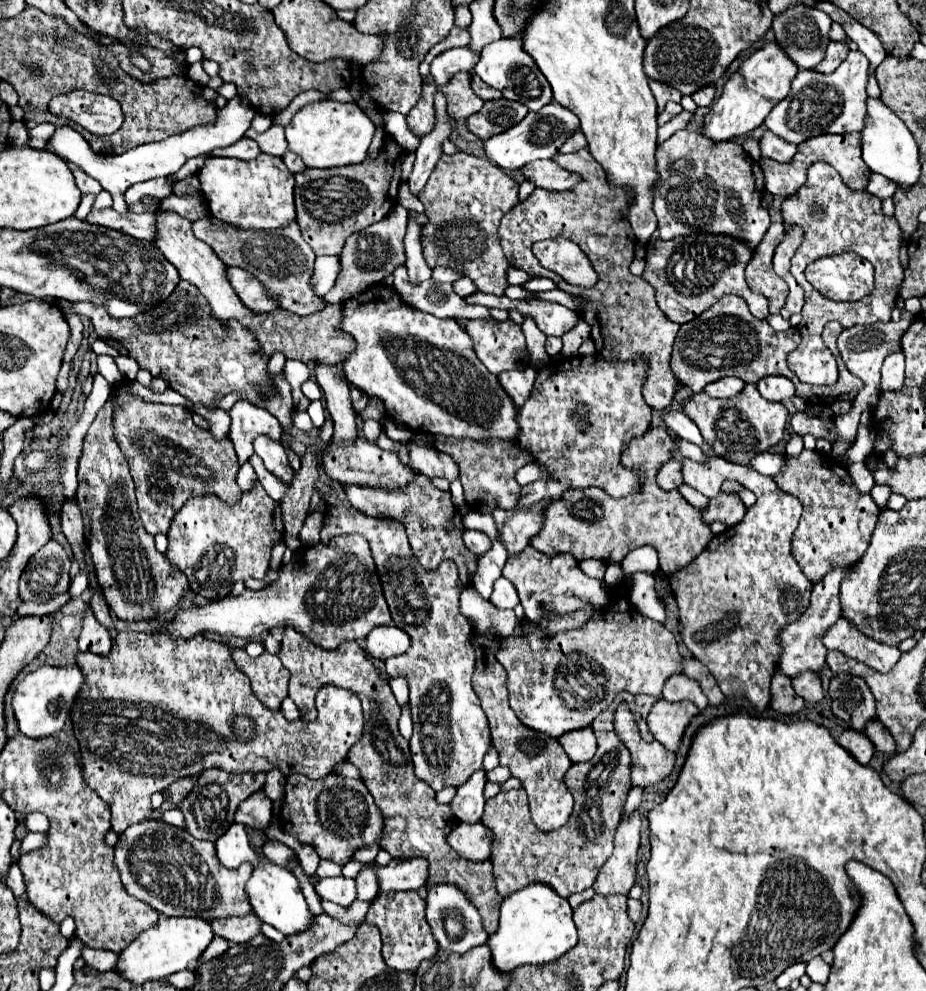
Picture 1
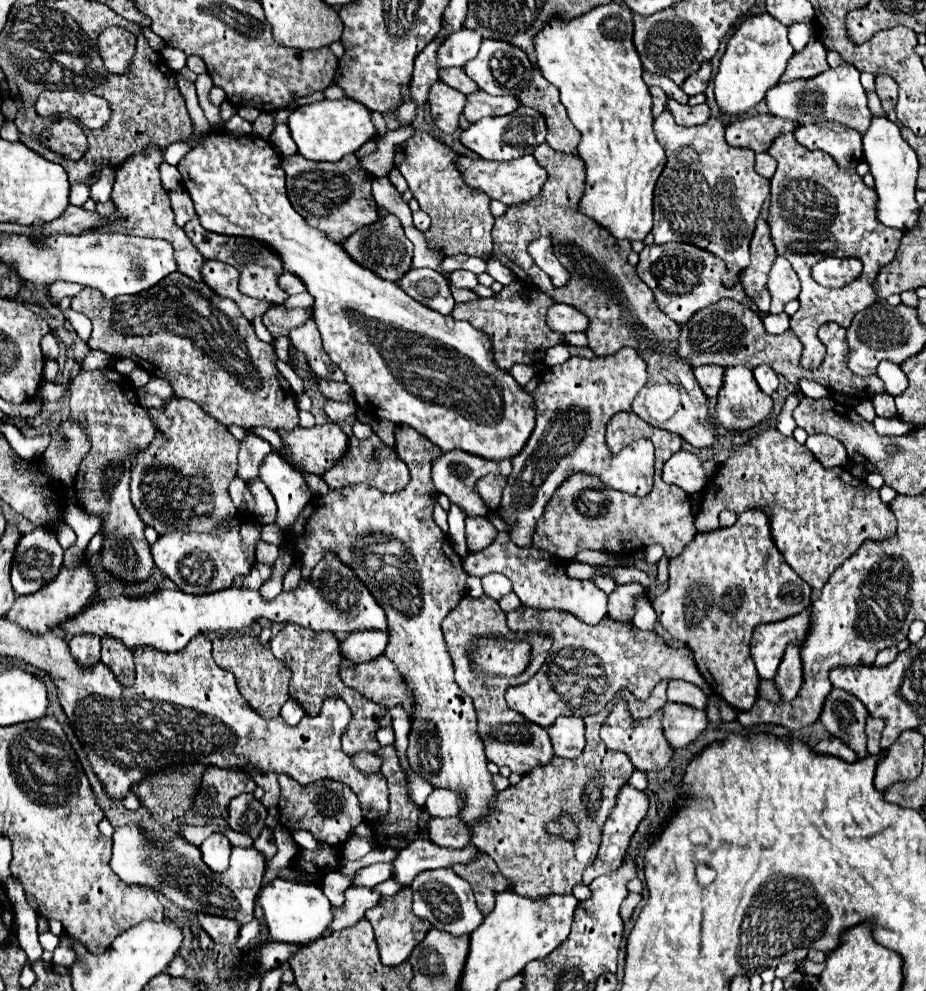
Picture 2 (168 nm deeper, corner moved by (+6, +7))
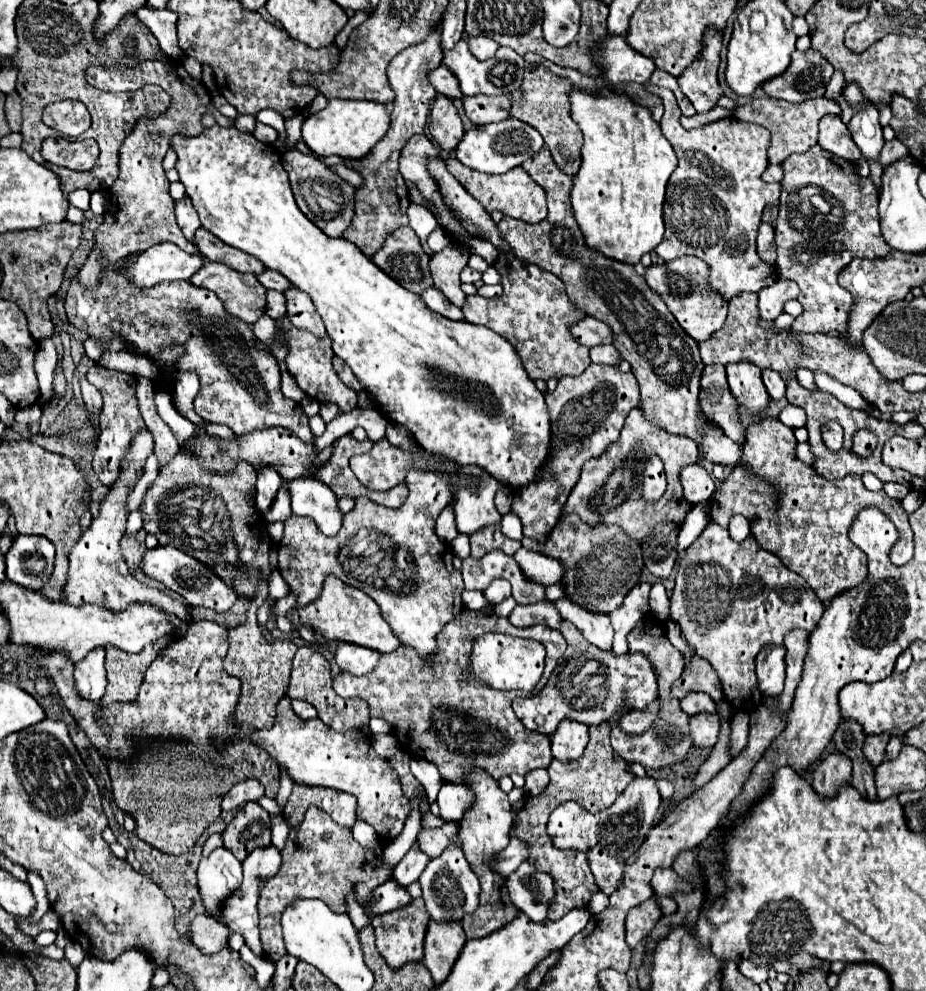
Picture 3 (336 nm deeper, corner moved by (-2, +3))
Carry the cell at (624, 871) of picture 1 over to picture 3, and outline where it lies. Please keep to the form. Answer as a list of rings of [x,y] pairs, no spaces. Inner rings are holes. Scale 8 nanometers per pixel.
[[[634,778],[622,796],[618,800],[602,810],[600,814],[590,814],[576,802],[566,802],[558,806],[550,814],[548,822],[548,834],[556,848],[562,850],[580,850],[588,854],[588,862],[592,868],[592,874],[596,878],[596,884],[604,894],[612,894],[624,878],[624,864],[626,860],[640,848],[640,844],[646,840],[648,830],[652,828],[652,820],[660,806],[660,792],[654,778]]]

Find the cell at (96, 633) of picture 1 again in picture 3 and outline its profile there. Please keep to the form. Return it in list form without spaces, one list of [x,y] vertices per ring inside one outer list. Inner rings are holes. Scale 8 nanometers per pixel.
[[[94,648],[86,660],[80,660],[74,668],[74,688],[80,698],[98,702],[106,688],[104,648]]]

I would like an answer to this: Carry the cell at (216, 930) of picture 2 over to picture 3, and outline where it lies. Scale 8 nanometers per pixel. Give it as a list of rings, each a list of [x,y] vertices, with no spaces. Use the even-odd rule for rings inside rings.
[[[200,914],[190,922],[190,942],[202,952],[202,954],[214,954],[226,946],[228,940],[228,928],[220,920],[214,920],[212,916]]]

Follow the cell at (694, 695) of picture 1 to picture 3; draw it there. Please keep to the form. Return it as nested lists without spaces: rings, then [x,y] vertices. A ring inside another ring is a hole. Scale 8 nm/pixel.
[[[692,692],[690,696],[682,698],[682,700],[680,700],[680,706],[682,706],[682,710],[684,710],[686,714],[690,714],[690,716],[702,714],[702,712],[706,712],[706,714],[714,714],[714,712],[716,712],[714,700],[712,700],[710,696],[706,696],[706,694],[702,694],[702,692]]]

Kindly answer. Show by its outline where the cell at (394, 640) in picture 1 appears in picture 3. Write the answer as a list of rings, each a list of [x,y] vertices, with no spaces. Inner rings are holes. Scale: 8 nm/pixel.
[[[340,642],[334,660],[340,666],[342,672],[348,672],[352,676],[364,676],[378,664],[378,652],[370,652],[370,648],[358,648],[356,644],[344,644]]]

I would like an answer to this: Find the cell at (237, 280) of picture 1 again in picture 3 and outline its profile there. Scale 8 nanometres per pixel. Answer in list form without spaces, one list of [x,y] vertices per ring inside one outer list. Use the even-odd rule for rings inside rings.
[[[206,262],[192,278],[190,284],[212,290],[224,304],[224,310],[236,318],[240,318],[246,324],[254,324],[258,320],[258,316],[264,314],[266,308],[266,288],[262,288],[262,284],[258,284],[254,274],[246,274],[246,272],[236,272],[232,268],[228,268],[226,264],[218,264],[218,262]]]

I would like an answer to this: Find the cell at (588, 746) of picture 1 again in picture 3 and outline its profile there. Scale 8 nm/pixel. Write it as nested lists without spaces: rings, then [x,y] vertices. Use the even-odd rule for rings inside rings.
[[[562,720],[556,732],[550,736],[552,742],[552,756],[560,762],[578,760],[588,744],[588,726],[582,722]]]

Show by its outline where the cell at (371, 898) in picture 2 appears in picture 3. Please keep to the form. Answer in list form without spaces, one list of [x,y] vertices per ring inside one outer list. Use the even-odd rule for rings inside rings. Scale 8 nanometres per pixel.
[[[390,878],[386,884],[376,888],[376,892],[372,894],[372,902],[366,908],[366,912],[368,914],[384,914],[384,912],[404,908],[410,902],[412,902],[412,896],[408,894],[408,890]]]

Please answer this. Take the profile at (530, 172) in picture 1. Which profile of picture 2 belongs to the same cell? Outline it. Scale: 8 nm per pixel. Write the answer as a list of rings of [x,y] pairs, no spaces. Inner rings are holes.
[[[460,156],[458,168],[472,188],[486,192],[490,198],[500,200],[506,206],[522,204],[522,202],[534,198],[540,192],[540,188],[544,186],[544,182],[548,180],[546,170],[538,164],[538,160],[534,156],[522,156],[522,158],[510,160],[510,162],[488,162],[488,160],[472,160],[468,156]]]

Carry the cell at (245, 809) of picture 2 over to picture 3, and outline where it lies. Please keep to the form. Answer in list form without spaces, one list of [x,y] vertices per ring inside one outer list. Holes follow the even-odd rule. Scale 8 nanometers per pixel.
[[[258,802],[246,804],[226,826],[222,840],[224,848],[242,862],[254,848],[270,844],[270,814]]]

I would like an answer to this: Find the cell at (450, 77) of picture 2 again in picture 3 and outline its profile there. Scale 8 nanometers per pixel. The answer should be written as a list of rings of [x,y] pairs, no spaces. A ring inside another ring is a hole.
[[[434,68],[428,72],[428,82],[434,86],[434,90],[442,96],[448,98],[462,98],[462,94],[458,92],[458,80],[454,80],[454,76],[450,76],[448,68]]]

